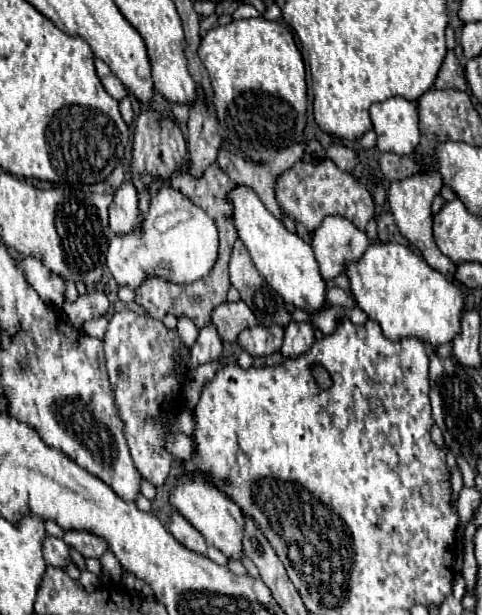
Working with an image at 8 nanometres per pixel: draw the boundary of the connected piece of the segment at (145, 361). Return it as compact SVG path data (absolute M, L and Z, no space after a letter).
M130 310L116 312L104 336L106 368L110 374L110 384L120 418L124 420L126 440L134 466L142 474L142 478L156 488L164 484L172 466L172 456L164 450L164 424L160 420L148 422L146 418L166 412L168 406L164 404L164 400L170 400L170 396L178 392L178 384L182 384L182 380L176 378L178 370L174 368L174 352L180 344L182 340L176 330L168 330L160 320L140 316Z

